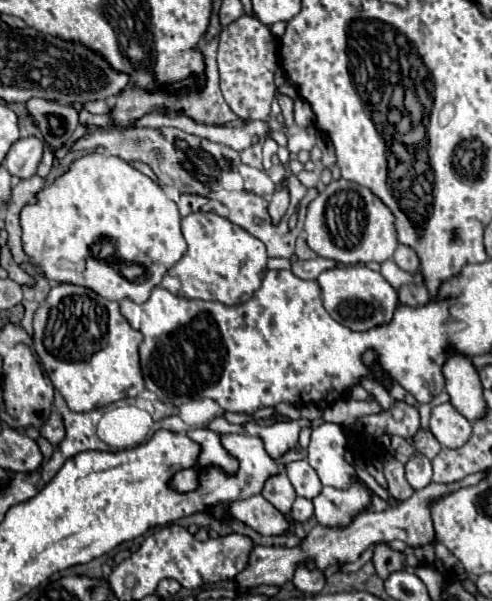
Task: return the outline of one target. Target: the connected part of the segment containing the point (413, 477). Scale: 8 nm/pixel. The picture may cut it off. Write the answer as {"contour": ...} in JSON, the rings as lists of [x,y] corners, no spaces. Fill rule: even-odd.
{"contour":[[[413,455],[405,465],[405,477],[413,489],[421,489],[431,483],[431,461],[425,455]]]}

